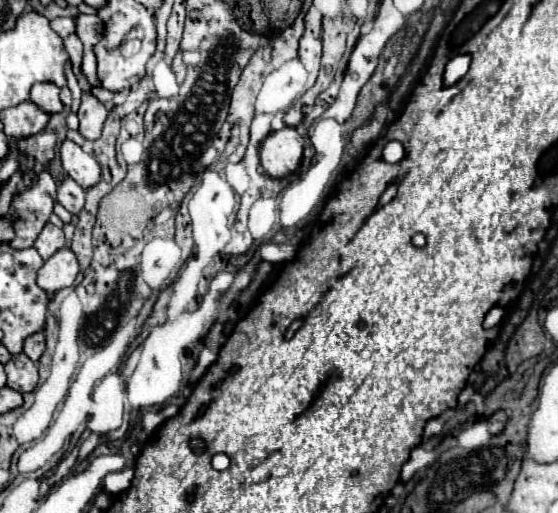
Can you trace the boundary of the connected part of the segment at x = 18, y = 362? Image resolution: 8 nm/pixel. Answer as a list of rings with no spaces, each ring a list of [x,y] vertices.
[[[25,354],[11,356],[11,362],[5,364],[7,386],[17,392],[33,392],[37,386],[37,364]]]

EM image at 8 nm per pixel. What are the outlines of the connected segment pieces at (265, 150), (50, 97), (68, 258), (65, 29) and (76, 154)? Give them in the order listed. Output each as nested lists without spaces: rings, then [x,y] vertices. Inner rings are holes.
[[[285,126],[279,132],[271,132],[261,148],[261,166],[273,178],[283,178],[295,172],[303,158],[303,138],[291,126]]]
[[[49,82],[35,84],[31,88],[31,98],[29,100],[33,104],[37,104],[47,114],[55,114],[55,112],[61,112],[63,110],[63,104],[59,100],[59,88],[57,86],[51,86]]]
[[[61,248],[39,270],[37,284],[47,294],[55,294],[57,290],[73,286],[77,272],[79,272],[79,264],[75,254],[69,248]]]
[[[59,17],[50,21],[50,26],[53,28],[62,38],[75,33],[75,18],[74,17]]]
[[[65,140],[61,144],[61,162],[69,178],[73,178],[81,188],[91,188],[101,180],[101,168],[95,156],[81,150],[79,144]]]

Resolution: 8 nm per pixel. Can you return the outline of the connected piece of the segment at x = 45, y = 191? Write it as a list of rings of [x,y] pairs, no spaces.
[[[41,172],[39,182],[35,186],[23,188],[21,192],[17,192],[17,196],[11,202],[11,214],[17,216],[17,220],[15,220],[15,240],[9,242],[9,246],[13,246],[13,248],[31,248],[33,246],[33,242],[37,240],[41,230],[49,222],[49,216],[51,216],[53,204],[55,204],[55,194],[57,194],[57,186],[55,186],[49,172]]]

